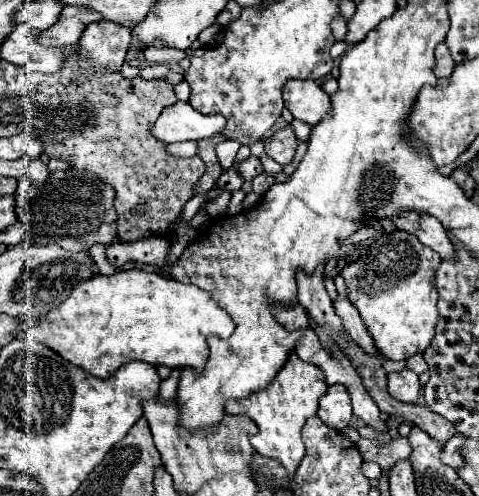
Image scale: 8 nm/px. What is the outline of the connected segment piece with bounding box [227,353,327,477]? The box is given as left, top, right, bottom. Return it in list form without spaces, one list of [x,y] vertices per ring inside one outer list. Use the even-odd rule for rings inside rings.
[[[289,353],[287,363],[275,375],[273,383],[267,385],[267,389],[251,393],[241,401],[231,401],[227,405],[227,413],[251,417],[259,427],[259,433],[251,435],[253,449],[259,455],[281,461],[281,465],[293,477],[295,467],[301,463],[301,459],[305,455],[305,445],[301,441],[301,429],[303,429],[307,417],[317,413],[319,397],[325,393],[325,389],[327,389],[327,385],[321,379],[321,371],[313,363],[301,361],[297,357],[297,353]]]

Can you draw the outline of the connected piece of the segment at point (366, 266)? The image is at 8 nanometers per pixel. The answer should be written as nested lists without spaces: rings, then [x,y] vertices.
[[[393,231],[375,239],[357,261],[343,267],[347,299],[357,307],[377,353],[385,359],[403,361],[429,347],[437,323],[437,289],[431,283],[439,263],[441,257],[415,235]]]

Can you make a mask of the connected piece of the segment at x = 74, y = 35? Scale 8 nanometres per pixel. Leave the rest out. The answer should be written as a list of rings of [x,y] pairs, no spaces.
[[[63,7],[57,23],[37,35],[37,43],[45,47],[61,47],[61,45],[75,45],[81,39],[83,29],[99,21],[101,15],[89,11],[85,7]]]

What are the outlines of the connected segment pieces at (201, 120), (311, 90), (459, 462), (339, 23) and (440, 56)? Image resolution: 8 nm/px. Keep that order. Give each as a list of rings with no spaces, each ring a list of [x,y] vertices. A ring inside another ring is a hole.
[[[177,101],[159,115],[155,125],[151,127],[151,135],[161,139],[163,143],[175,141],[199,141],[211,135],[217,135],[225,127],[225,119],[221,115],[203,115],[195,111],[189,103]]]
[[[291,79],[283,87],[283,99],[291,115],[299,121],[309,123],[311,127],[317,125],[331,107],[329,95],[315,81]]]
[[[455,435],[453,439],[449,439],[449,443],[445,443],[445,447],[443,447],[441,461],[443,461],[445,465],[453,467],[453,469],[463,467],[463,457],[461,457],[461,453],[459,453],[461,445],[463,445],[463,437],[461,437],[461,435]]]
[[[341,15],[332,21],[330,26],[336,41],[340,41],[343,37],[345,37],[347,33],[347,23]]]
[[[441,43],[441,45],[437,47],[435,57],[437,57],[437,63],[435,63],[435,67],[433,67],[435,75],[437,75],[437,77],[449,77],[449,75],[453,73],[453,69],[455,69],[455,61],[451,59],[449,49],[445,47],[445,43]]]

